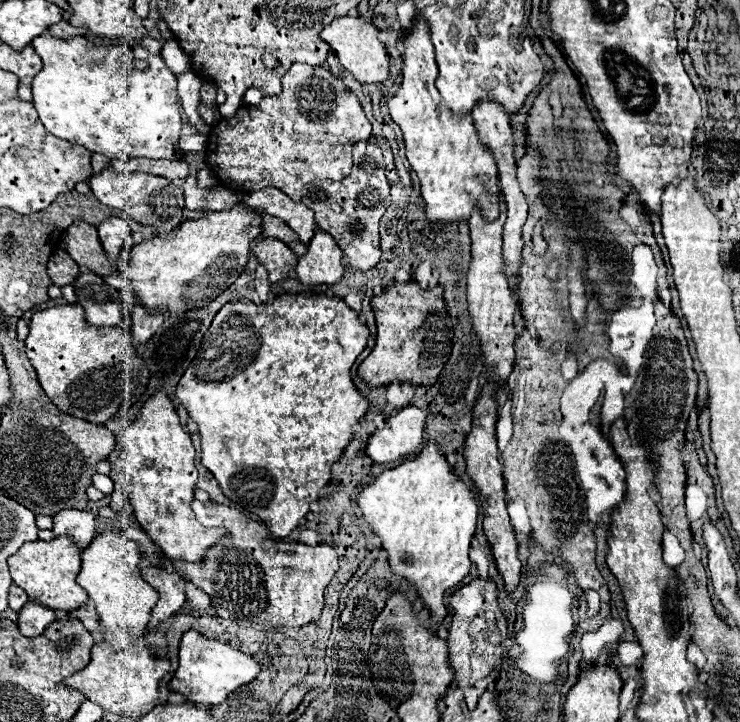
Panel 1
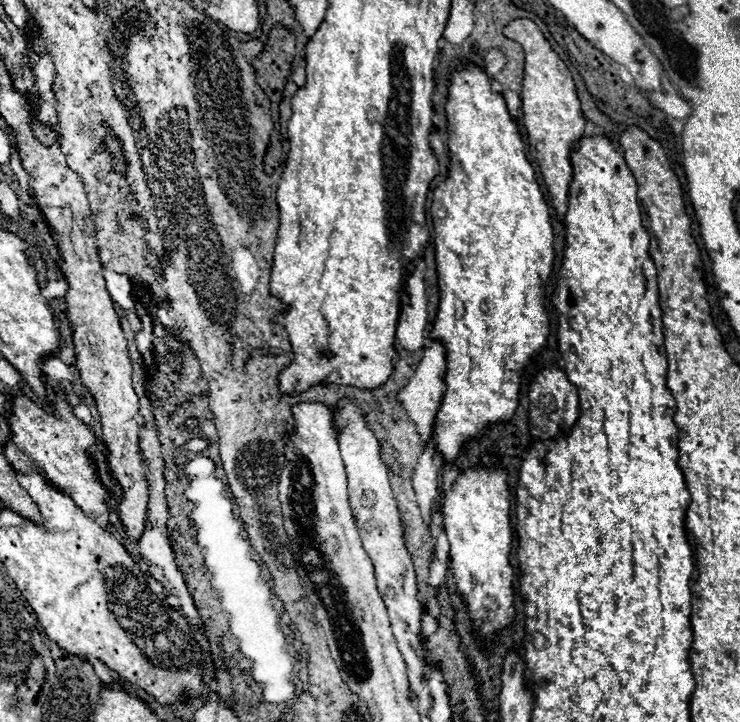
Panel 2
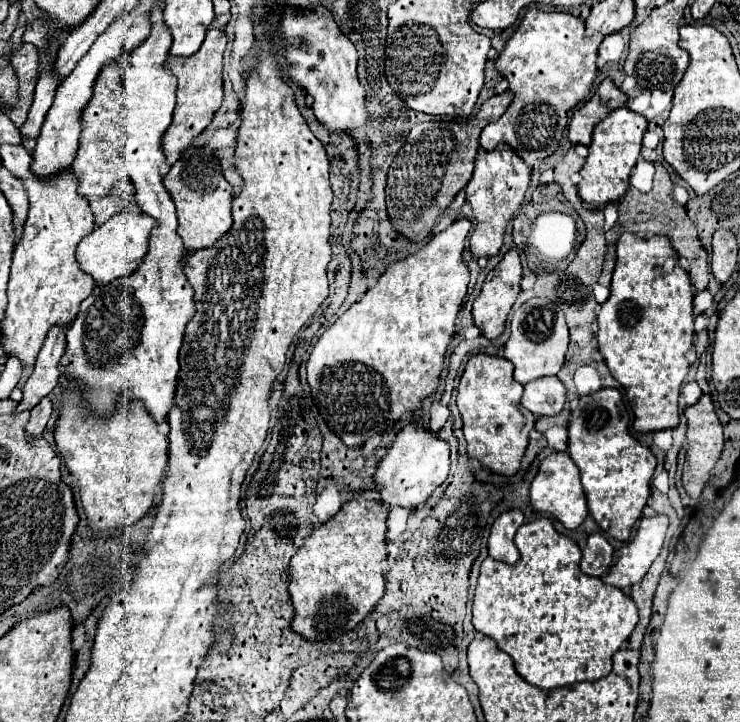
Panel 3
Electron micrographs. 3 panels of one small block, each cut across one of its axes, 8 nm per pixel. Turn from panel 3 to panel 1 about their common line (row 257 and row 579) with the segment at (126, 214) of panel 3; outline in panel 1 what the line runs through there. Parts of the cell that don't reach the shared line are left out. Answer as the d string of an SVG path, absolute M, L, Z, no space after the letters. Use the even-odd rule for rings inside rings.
M120 528L104 530L82 550L82 568L76 582L94 600L104 626L104 640L112 642L114 648L124 648L136 640L134 636L144 634L150 612L158 602L158 592L140 576L140 564L144 564L144 556L138 552L138 544L126 538Z

